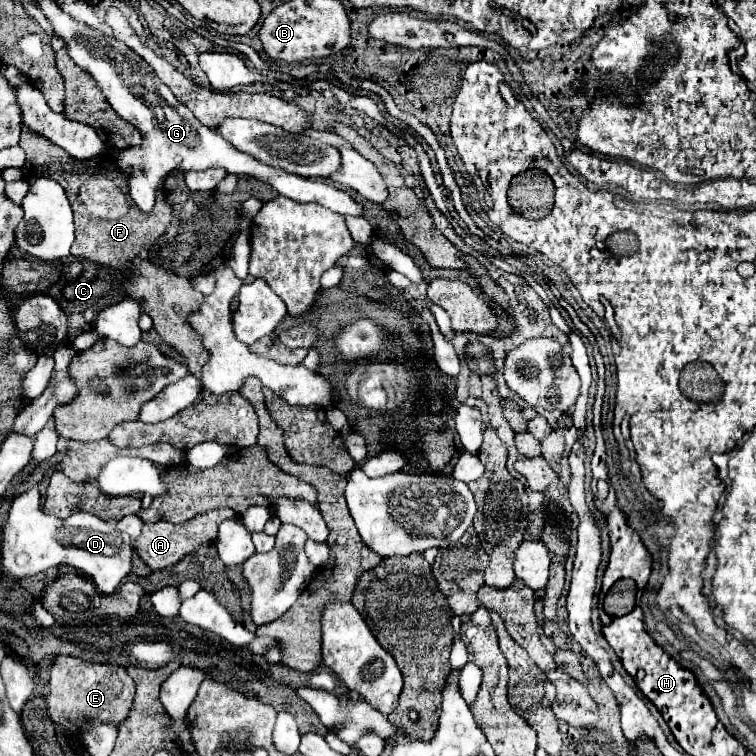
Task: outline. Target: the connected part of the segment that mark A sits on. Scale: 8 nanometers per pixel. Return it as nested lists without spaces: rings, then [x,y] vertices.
[[[222,508],[222,510],[210,510],[204,514],[198,514],[196,518],[184,522],[184,524],[170,524],[170,522],[156,522],[156,524],[144,524],[142,534],[138,536],[138,540],[134,540],[134,550],[138,552],[138,556],[152,568],[152,570],[162,570],[168,568],[172,564],[176,564],[178,560],[182,560],[186,554],[190,554],[192,550],[196,550],[200,544],[204,542],[212,542],[218,536],[218,526],[220,522],[228,520],[228,518],[236,518],[236,512],[230,508]]]

